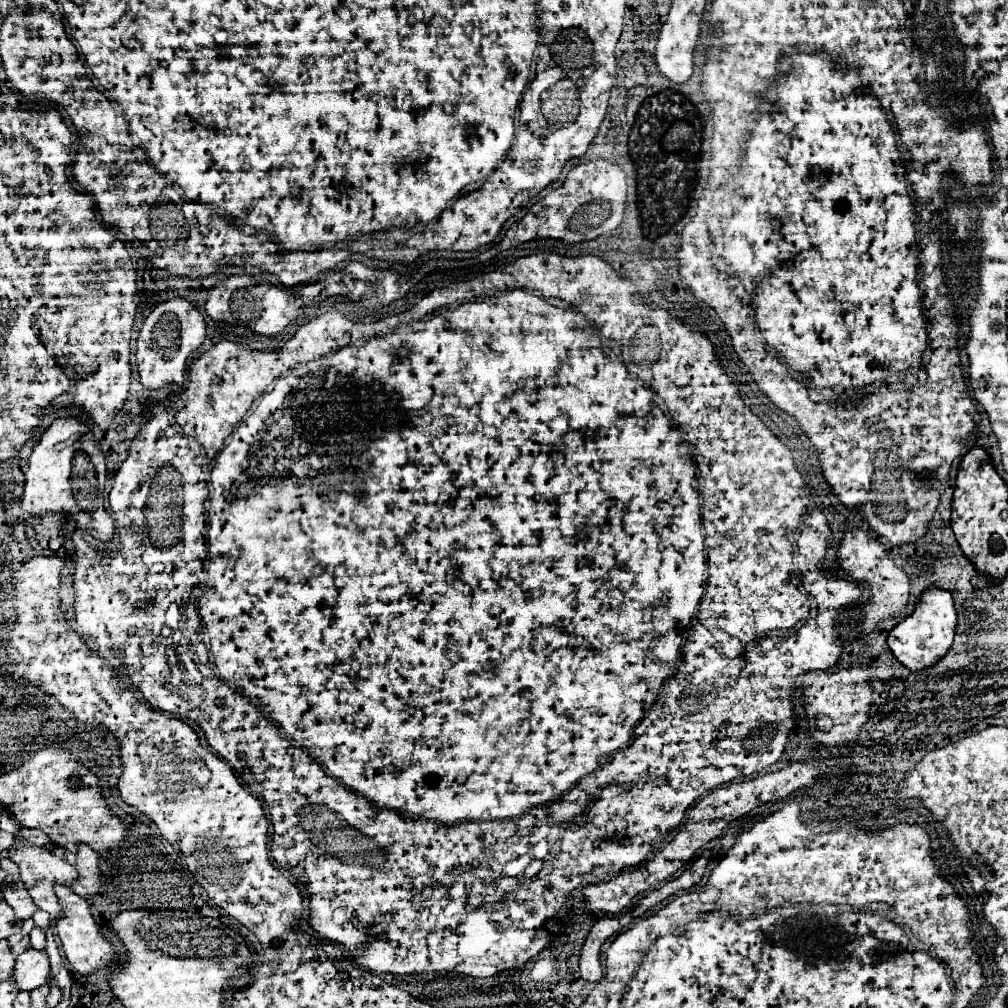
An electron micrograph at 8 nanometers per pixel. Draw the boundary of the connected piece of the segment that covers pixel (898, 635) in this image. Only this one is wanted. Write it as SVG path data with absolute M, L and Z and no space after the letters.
M929 587L921 593L919 601L915 603L915 609L909 617L905 617L901 623L897 623L889 635L887 635L887 645L893 651L893 655L911 671L921 671L933 663L937 663L947 649L953 643L955 635L955 625L957 625L957 613L953 607L953 597L947 589L937 589Z

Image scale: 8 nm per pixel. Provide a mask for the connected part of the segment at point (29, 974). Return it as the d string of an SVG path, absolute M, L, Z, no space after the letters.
M25 949L17 961L13 979L17 979L19 989L33 991L49 981L49 957L43 949Z

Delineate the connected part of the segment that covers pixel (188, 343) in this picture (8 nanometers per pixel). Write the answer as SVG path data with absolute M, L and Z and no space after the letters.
M175 297L155 305L155 309L145 319L137 337L135 357L137 357L137 371L143 387L159 389L171 383L181 385L185 377L187 359L195 349L201 347L201 343L205 341L205 333L207 333L207 325L203 313L197 311L193 303L189 303L187 299Z

